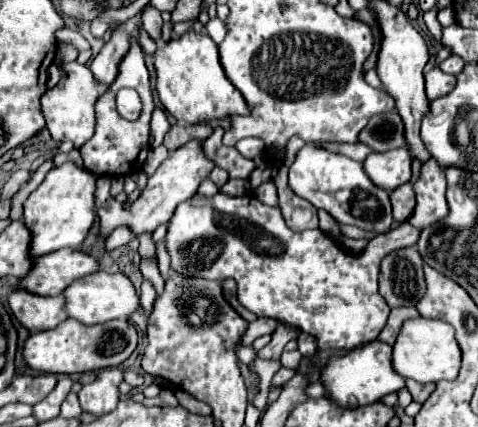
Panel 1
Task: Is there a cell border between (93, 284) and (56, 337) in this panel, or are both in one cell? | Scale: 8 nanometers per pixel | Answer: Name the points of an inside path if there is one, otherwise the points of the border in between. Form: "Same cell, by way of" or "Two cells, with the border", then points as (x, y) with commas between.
Two cells, with the border (70, 317), (89, 326), (94, 326), (95, 324), (104, 324), (105, 322), (110, 322), (111, 320), (116, 319), (129, 320)

